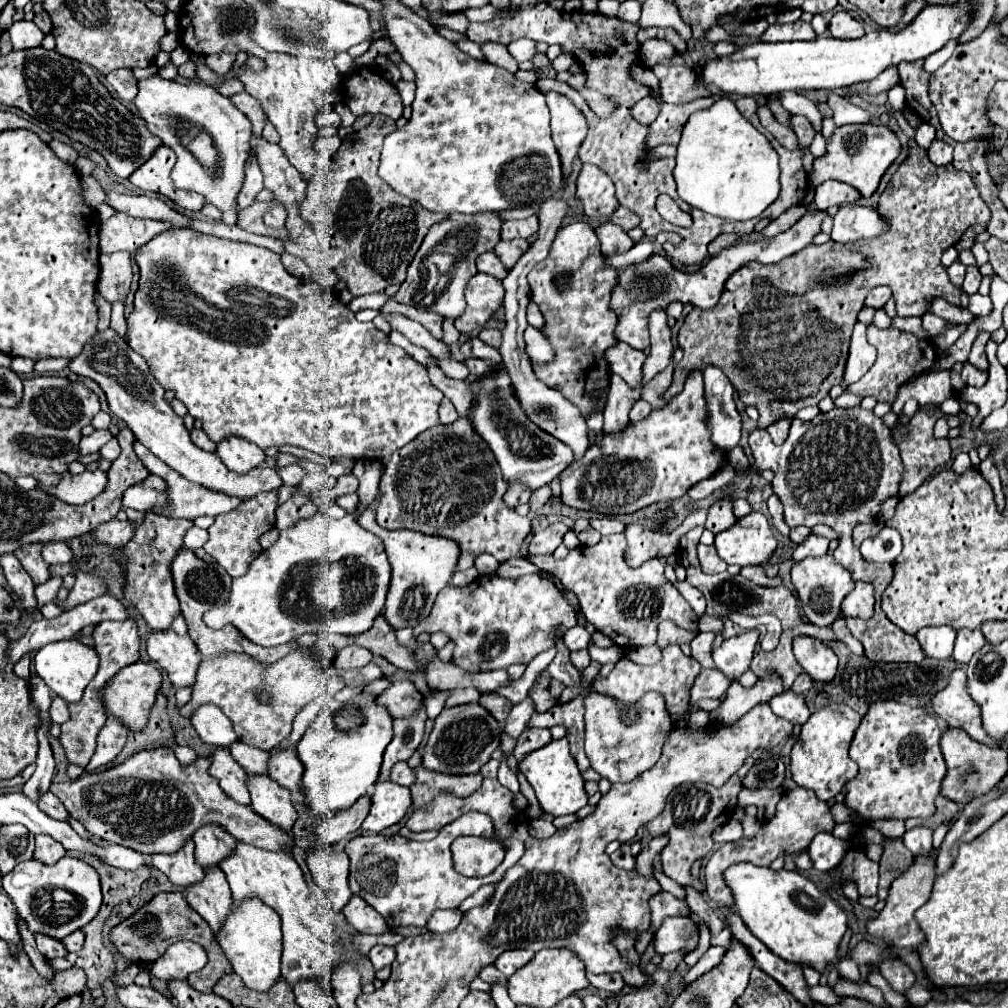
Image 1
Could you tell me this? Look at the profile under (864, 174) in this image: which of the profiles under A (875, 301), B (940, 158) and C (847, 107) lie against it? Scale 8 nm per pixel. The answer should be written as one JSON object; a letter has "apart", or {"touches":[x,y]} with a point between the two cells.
{"A":"apart","B":"apart","C":{"touches":[852,123]}}

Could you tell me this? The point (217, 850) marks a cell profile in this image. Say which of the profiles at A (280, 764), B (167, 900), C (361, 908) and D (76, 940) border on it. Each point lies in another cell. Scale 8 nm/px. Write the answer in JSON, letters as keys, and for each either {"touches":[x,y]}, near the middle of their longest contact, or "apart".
{"A":"apart","B":"apart","C":"apart","D":"apart"}

